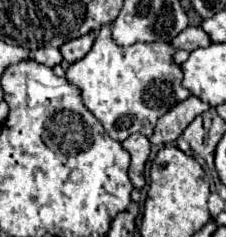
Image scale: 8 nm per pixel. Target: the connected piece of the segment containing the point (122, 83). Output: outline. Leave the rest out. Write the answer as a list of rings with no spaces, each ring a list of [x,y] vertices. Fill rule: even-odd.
[[[101,27],[99,37],[93,43],[93,49],[67,69],[67,81],[81,89],[83,105],[97,117],[107,135],[115,141],[125,141],[131,133],[143,133],[145,137],[153,135],[155,123],[165,115],[177,101],[183,101],[191,93],[181,85],[181,67],[173,61],[175,47],[165,41],[157,43],[135,43],[131,47],[119,47],[111,39],[111,27]]]

